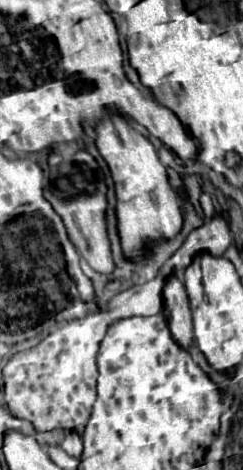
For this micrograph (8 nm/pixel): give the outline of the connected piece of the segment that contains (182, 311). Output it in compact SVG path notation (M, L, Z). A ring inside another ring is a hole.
M177 275L169 279L169 287L165 287L165 311L163 311L173 339L183 349L193 347L193 323L191 323L191 307L185 287Z

